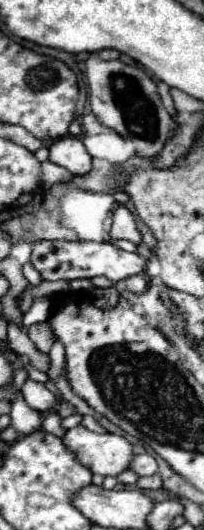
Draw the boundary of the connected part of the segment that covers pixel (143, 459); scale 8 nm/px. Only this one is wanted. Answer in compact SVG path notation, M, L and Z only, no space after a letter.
M138 454L130 466L138 476L154 476L158 472L158 464L150 454Z

